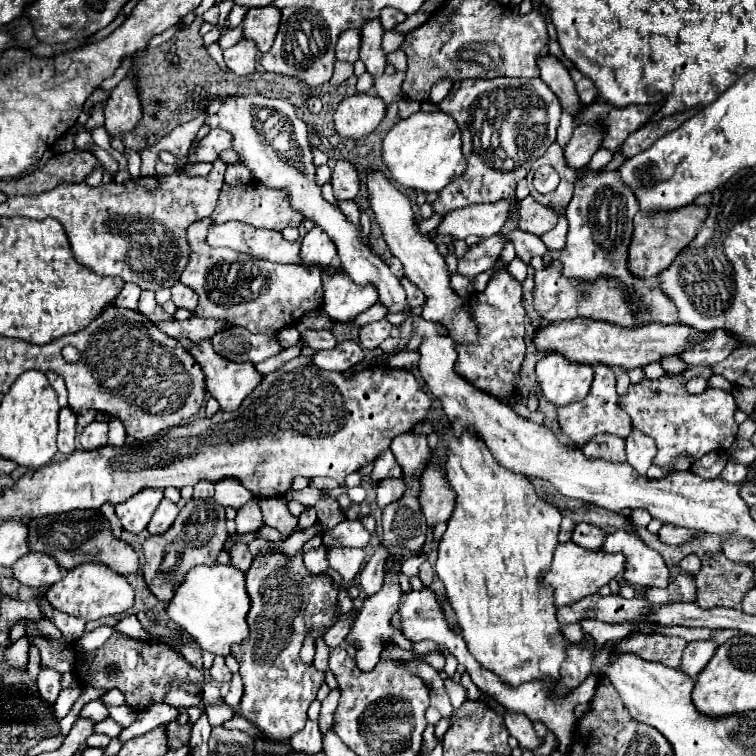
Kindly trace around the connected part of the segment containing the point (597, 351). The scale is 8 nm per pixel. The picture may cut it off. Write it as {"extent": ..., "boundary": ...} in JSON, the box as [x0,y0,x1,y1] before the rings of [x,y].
{"extent":[534,320,706,370],"boundary":[[[566,320],[558,324],[544,326],[536,336],[534,344],[546,352],[560,352],[572,362],[586,362],[586,364],[608,364],[618,366],[624,370],[644,368],[646,364],[660,362],[666,356],[678,356],[690,350],[694,344],[702,342],[706,332],[698,332],[686,324],[644,324],[634,328],[624,328],[610,322],[600,320]]]}

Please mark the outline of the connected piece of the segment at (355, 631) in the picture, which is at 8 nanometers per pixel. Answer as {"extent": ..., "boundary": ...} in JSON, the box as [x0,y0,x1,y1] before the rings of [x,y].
{"extent":[350,550,412,672],"boundary":[[[396,550],[394,552],[394,560],[392,564],[388,566],[386,570],[386,576],[384,576],[384,586],[374,594],[374,596],[368,596],[364,600],[364,608],[358,612],[356,620],[354,620],[354,626],[352,626],[352,632],[350,632],[350,640],[358,640],[360,642],[360,650],[356,652],[356,666],[358,668],[364,668],[364,672],[372,670],[376,664],[378,664],[378,658],[380,658],[380,652],[382,652],[382,642],[384,640],[394,640],[398,646],[402,646],[404,650],[412,650],[408,646],[408,640],[402,636],[400,630],[396,630],[392,624],[390,624],[390,616],[398,610],[398,604],[400,604],[400,580],[398,580],[398,574],[400,574],[400,566],[402,566],[402,560],[404,560],[404,550]]]}

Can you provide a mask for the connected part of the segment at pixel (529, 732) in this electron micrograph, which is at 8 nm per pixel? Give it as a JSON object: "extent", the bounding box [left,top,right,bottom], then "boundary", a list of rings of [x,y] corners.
{"extent":[502,712,542,750],"boundary":[[[506,712],[502,718],[504,718],[504,724],[506,724],[510,736],[514,736],[522,748],[532,750],[532,748],[536,748],[536,746],[542,744],[542,742],[538,740],[536,732],[534,732],[532,720],[530,720],[526,714]]]}

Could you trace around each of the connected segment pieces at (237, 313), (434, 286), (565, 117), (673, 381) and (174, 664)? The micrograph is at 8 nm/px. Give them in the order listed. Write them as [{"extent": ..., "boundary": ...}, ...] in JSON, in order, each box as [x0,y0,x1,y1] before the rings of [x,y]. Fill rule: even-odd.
[{"extent":[180,218,322,336],"boundary":[[[204,218],[198,220],[198,224],[192,224],[192,228],[188,228],[192,256],[180,282],[190,286],[200,298],[194,316],[230,322],[230,326],[242,326],[252,334],[276,336],[280,328],[292,326],[296,320],[302,318],[302,314],[316,310],[322,304],[320,266],[278,266],[268,260],[254,258],[250,254],[232,252],[232,248],[212,248],[206,242],[206,232],[210,224],[212,220]]]},{"extent":[366,172,476,342],"boundary":[[[370,172],[366,178],[366,188],[368,188],[368,200],[370,208],[376,216],[378,226],[382,228],[382,236],[392,250],[392,254],[402,262],[406,278],[416,284],[424,296],[426,296],[426,306],[422,312],[424,320],[438,322],[450,330],[450,336],[456,342],[472,342],[476,340],[476,324],[470,316],[468,304],[450,290],[450,274],[444,258],[438,252],[438,246],[428,234],[420,232],[418,226],[418,216],[412,210],[412,202],[406,194],[402,194],[382,172]]]},{"extent":[556,112,576,148],"boundary":[[[564,112],[564,114],[562,114],[562,122],[560,122],[560,128],[558,128],[558,138],[556,138],[556,142],[558,142],[558,146],[560,146],[560,148],[566,148],[566,144],[570,142],[574,126],[576,126],[576,122],[572,120],[572,116]]]},{"extent":[618,374,738,472],"boundary":[[[666,374],[658,380],[644,378],[638,384],[630,384],[626,394],[618,398],[618,406],[632,418],[632,424],[654,438],[658,454],[652,464],[664,472],[674,472],[674,460],[688,456],[692,460],[702,458],[708,452],[728,452],[738,436],[738,424],[734,420],[737,410],[734,396],[718,388],[706,388],[702,394],[690,394],[682,374]]]},{"extent":[76,634,204,712],"boundary":[[[112,634],[104,648],[96,652],[82,652],[76,650],[76,668],[80,674],[82,684],[86,686],[100,686],[100,688],[118,688],[126,696],[126,704],[140,712],[156,702],[162,702],[164,696],[170,692],[170,688],[182,688],[188,694],[200,694],[204,688],[204,672],[188,664],[174,648],[166,644],[150,644],[142,642],[124,634]],[[108,670],[118,670],[116,678],[108,676]]]}]

